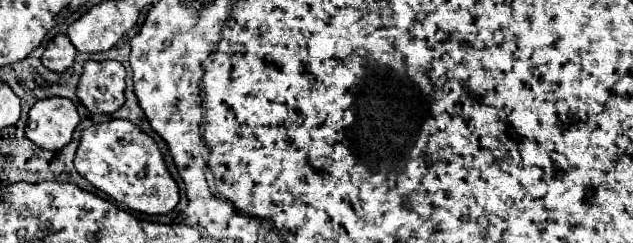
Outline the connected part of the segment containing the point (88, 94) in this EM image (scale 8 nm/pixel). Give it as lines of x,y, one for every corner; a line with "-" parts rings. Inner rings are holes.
86,61
78,99
92,113
114,113
124,103
126,69
118,61

